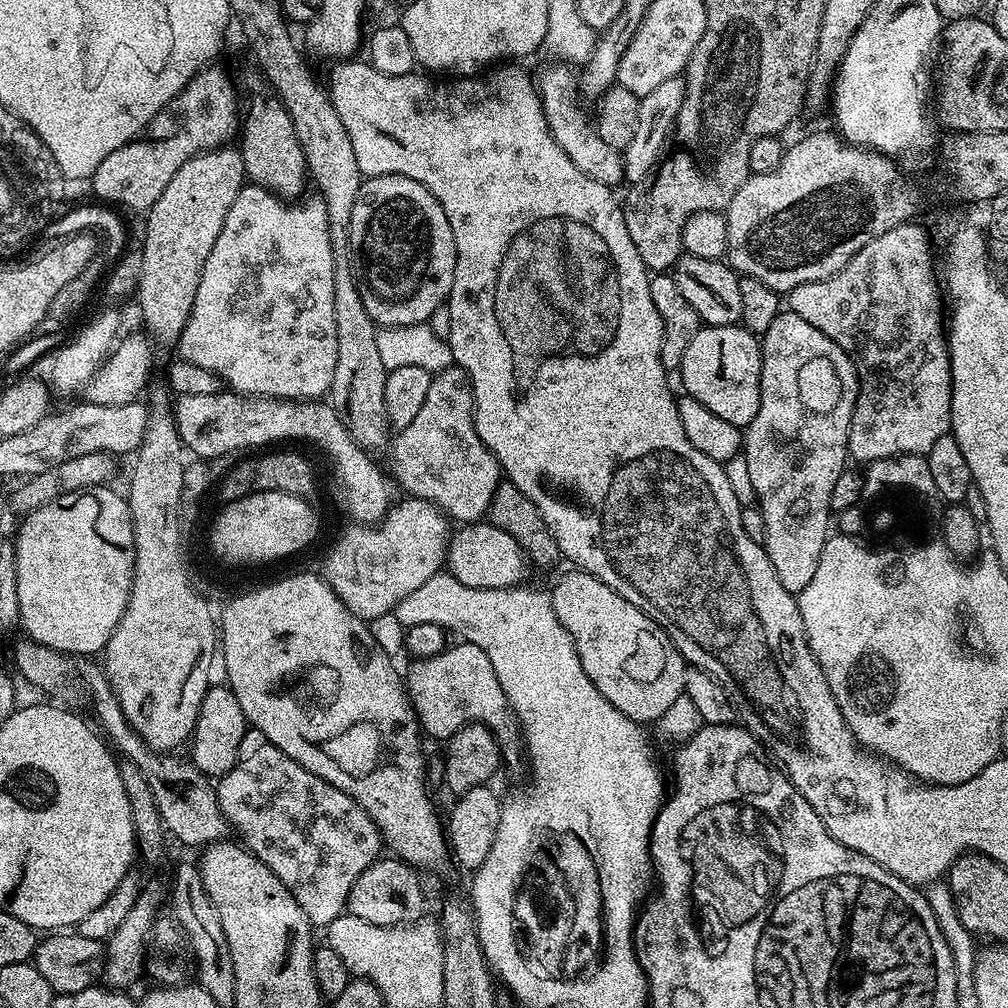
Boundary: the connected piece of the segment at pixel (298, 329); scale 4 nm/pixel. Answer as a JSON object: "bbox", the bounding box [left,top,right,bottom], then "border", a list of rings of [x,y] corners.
{"bbox":[179,182,338,402],"border":[[[251,182],[245,183],[238,198],[234,198],[234,206],[230,206],[230,214],[226,214],[226,222],[222,222],[222,234],[218,234],[218,242],[214,242],[214,250],[210,250],[210,258],[206,258],[206,266],[198,282],[198,294],[194,294],[194,306],[190,310],[190,318],[180,332],[179,359],[194,362],[194,366],[202,366],[202,370],[210,370],[231,391],[238,392],[241,396],[267,396],[273,400],[316,402],[327,397],[332,391],[334,366],[338,362],[338,326],[334,324],[334,270],[336,267],[327,208],[319,195],[310,196],[299,202],[289,202],[262,186]]]}

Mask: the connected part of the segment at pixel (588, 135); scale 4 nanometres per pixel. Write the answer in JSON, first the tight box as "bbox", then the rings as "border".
{"bbox":[538,67,624,186],"border":[[[556,67],[560,68],[552,68],[549,72],[538,76],[540,101],[546,114],[548,131],[558,142],[558,146],[562,146],[562,150],[566,150],[566,158],[570,158],[570,162],[574,162],[574,166],[578,166],[578,170],[582,170],[582,174],[603,184],[616,186],[616,183],[624,180],[624,162],[621,153],[615,148],[606,146],[606,142],[602,142],[602,138],[598,138],[595,127],[589,121],[587,124],[580,117],[580,112],[576,109],[577,77],[573,73],[571,76],[567,72],[567,70],[569,71],[567,67]]]}

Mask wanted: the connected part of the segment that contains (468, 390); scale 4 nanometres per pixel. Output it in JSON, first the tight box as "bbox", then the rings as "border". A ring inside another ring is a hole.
{"bbox":[390,366,502,522],"border":[[[448,366],[445,372],[436,372],[433,375],[430,382],[430,391],[426,394],[426,402],[422,402],[422,406],[418,409],[418,415],[414,417],[414,422],[410,422],[410,426],[399,429],[397,438],[395,437],[394,443],[391,445],[390,453],[392,452],[392,464],[396,467],[396,480],[405,488],[409,497],[417,496],[422,498],[426,502],[436,504],[447,514],[453,521],[464,520],[460,522],[476,522],[481,518],[487,517],[488,507],[490,502],[494,498],[494,490],[502,482],[502,469],[499,462],[494,458],[492,451],[485,446],[482,442],[482,438],[478,438],[478,430],[476,429],[476,423],[474,422],[474,406],[476,401],[472,398],[472,383],[468,380],[468,373],[459,366]]]}

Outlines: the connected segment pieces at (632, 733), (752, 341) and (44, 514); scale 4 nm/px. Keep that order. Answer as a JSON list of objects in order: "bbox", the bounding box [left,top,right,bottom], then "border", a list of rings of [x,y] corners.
[{"bbox":[367,570,666,864],"border":[[[441,570],[434,578],[426,578],[414,594],[406,594],[395,612],[378,614],[378,618],[367,621],[367,626],[370,634],[374,634],[374,642],[393,658],[404,652],[406,629],[419,624],[437,624],[449,633],[457,632],[463,643],[477,644],[494,666],[494,674],[520,721],[526,756],[528,752],[532,759],[532,778],[513,796],[517,800],[528,800],[536,788],[556,788],[556,792],[564,792],[564,820],[572,820],[572,816],[584,820],[584,816],[588,816],[588,820],[592,820],[592,832],[600,836],[604,848],[616,848],[616,844],[620,844],[620,848],[636,848],[640,864],[650,864],[652,827],[666,799],[666,788],[664,792],[664,780],[644,737],[645,729],[598,694],[594,682],[590,682],[586,670],[582,670],[570,634],[566,634],[562,622],[558,622],[558,614],[554,614],[551,595],[528,587],[467,588],[455,580],[451,572]]]},{"bbox":[678,324,762,430],"border":[[[709,324],[702,326],[690,338],[686,354],[678,369],[680,380],[684,383],[683,391],[694,397],[706,410],[726,418],[741,430],[754,422],[760,405],[760,383],[762,382],[761,337],[749,328],[735,324]]]},{"bbox":[14,486,136,658],"border":[[[112,486],[83,488],[62,494],[62,498],[34,510],[19,523],[20,533],[14,536],[19,627],[28,631],[27,639],[67,652],[69,656],[88,658],[103,653],[126,610],[132,589],[136,555],[127,499],[121,493],[119,496]]]}]

